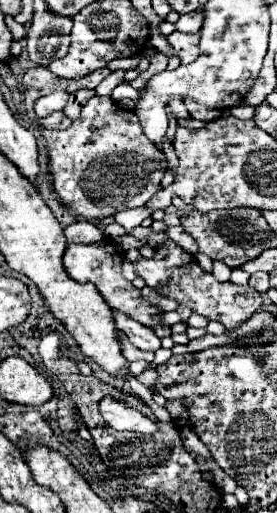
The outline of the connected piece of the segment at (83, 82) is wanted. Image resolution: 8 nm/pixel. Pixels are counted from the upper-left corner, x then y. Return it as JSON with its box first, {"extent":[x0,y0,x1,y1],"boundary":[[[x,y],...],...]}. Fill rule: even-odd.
{"extent":[23,66,111,120],"boundary":[[[43,66],[29,68],[23,76],[23,104],[25,104],[25,110],[27,110],[29,118],[35,120],[33,102],[39,96],[55,92],[55,90],[75,92],[75,90],[81,90],[81,88],[95,88],[109,74],[111,74],[111,70],[101,68],[101,70],[95,70],[95,72],[91,72],[87,76],[81,76],[81,78],[55,78],[55,74],[51,74]]]}

